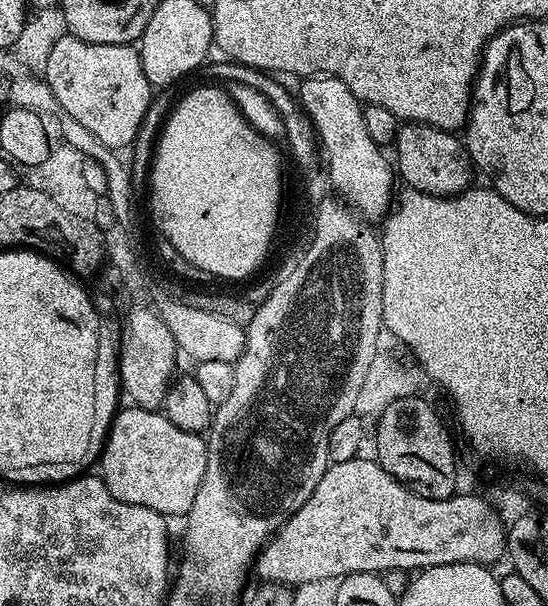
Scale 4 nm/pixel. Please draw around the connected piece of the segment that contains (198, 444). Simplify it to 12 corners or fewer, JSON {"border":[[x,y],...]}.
{"border":[[164,411],[113,420],[99,475],[119,502],[184,517],[204,435]]}

